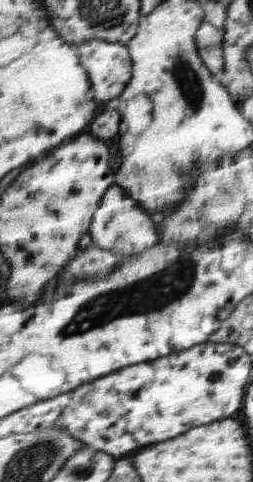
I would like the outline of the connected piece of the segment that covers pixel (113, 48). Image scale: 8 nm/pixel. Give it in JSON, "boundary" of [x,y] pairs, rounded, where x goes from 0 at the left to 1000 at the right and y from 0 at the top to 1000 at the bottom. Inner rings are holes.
{"boundary":[[[360,81],[308,89],[308,98],[324,102],[324,133],[352,143],[364,158],[360,193],[372,207],[411,220],[458,216],[443,210],[466,210],[530,156],[526,106],[502,93],[435,89],[419,81]]]}

